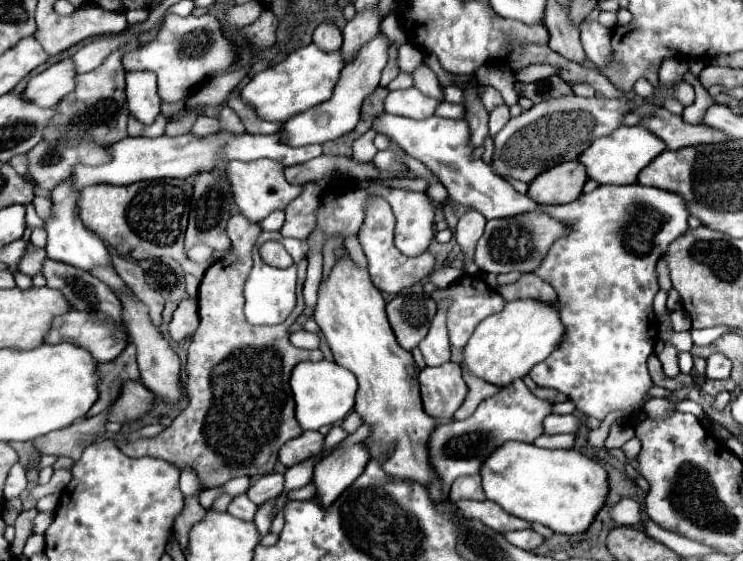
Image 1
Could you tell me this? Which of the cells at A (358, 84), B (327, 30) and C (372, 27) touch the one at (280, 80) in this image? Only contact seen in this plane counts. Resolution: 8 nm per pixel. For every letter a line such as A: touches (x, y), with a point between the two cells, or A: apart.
A: touches (319, 102)
B: touches (323, 50)
C: touches (341, 57)

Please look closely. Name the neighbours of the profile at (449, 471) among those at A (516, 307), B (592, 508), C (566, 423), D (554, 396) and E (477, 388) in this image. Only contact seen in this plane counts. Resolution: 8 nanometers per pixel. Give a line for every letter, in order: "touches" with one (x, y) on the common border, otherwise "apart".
A: touches (511, 382)
B: touches (500, 446)
C: touches (543, 422)
D: touches (535, 394)
E: touches (476, 407)

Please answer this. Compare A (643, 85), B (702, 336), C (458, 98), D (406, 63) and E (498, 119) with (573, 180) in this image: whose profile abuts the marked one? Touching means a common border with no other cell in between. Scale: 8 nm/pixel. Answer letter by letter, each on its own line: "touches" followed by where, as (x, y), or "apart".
A: apart
B: apart
C: apart
D: apart
E: apart

